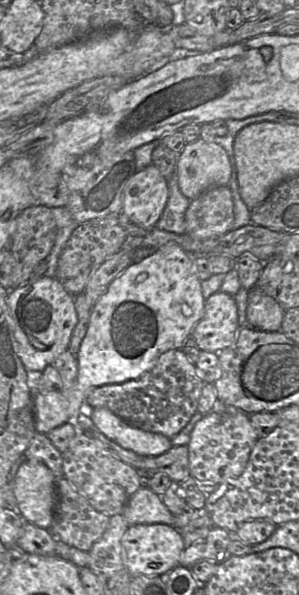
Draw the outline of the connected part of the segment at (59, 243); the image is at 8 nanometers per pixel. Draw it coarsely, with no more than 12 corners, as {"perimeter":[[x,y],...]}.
{"perimeter":[[67,207],[52,208],[57,223],[44,275],[56,277],[59,257],[79,225]]}

